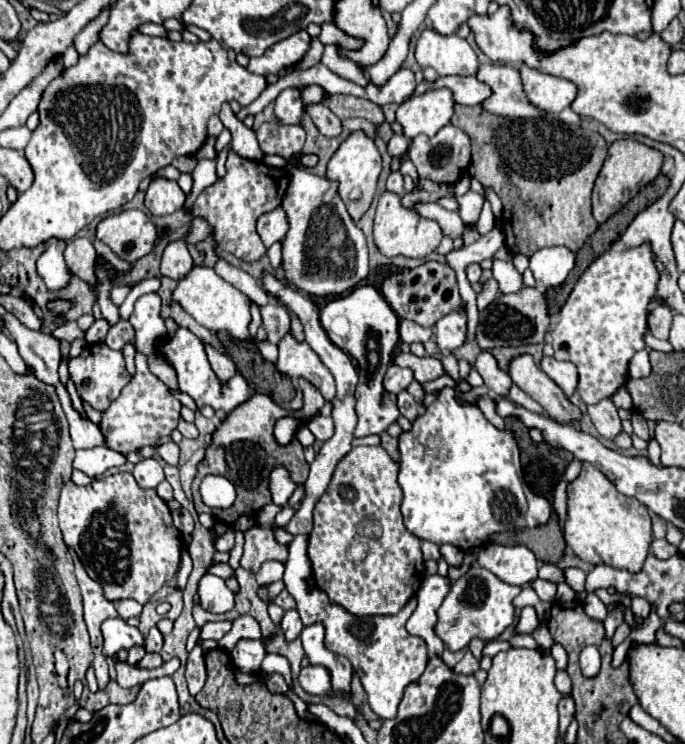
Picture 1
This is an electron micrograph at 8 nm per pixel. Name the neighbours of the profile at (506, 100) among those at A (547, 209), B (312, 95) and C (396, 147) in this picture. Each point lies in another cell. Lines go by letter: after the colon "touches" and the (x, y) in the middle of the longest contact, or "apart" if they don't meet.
A: touches (509, 116)
B: apart
C: apart

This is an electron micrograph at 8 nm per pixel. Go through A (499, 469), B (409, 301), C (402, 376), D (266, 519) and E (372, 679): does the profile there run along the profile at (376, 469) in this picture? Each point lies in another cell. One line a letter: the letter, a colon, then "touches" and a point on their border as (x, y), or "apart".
A: touches (404, 524)
B: apart
C: apart
D: apart
E: touches (356, 614)

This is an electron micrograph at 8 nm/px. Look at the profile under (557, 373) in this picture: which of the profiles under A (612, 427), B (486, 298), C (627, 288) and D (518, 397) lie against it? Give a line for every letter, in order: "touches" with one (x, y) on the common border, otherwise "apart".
A: apart
B: apart
C: touches (573, 364)
D: apart

